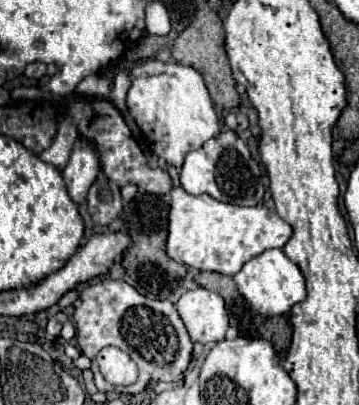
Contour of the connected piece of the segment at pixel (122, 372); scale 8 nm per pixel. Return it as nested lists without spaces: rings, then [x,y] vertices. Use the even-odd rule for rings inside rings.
[[[107,346],[97,354],[97,364],[107,382],[113,386],[127,386],[137,380],[137,366],[127,352]]]

